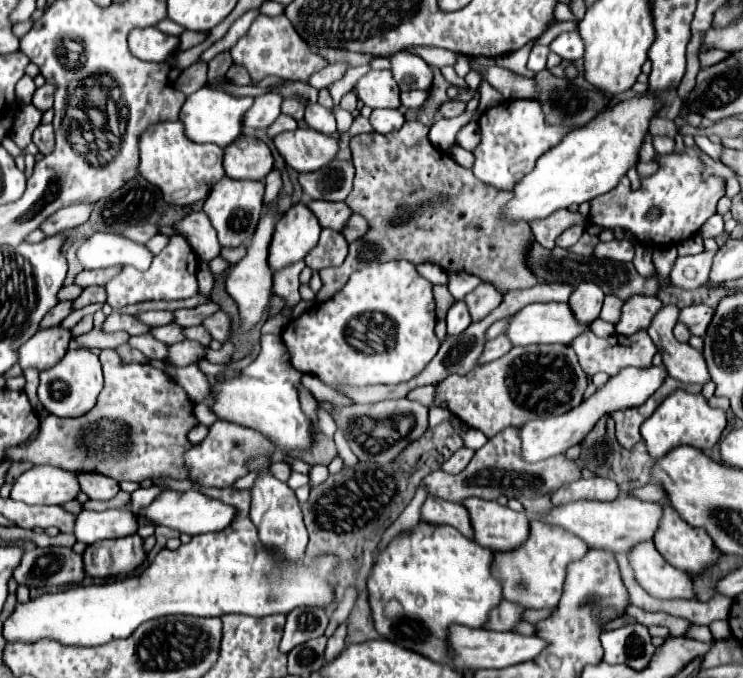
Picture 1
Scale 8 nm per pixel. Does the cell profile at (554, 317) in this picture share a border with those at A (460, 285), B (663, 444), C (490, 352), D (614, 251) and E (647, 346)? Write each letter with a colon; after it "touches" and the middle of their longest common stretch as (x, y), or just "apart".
A: apart
B: apart
C: touches (508, 339)
D: apart
E: touches (579, 335)

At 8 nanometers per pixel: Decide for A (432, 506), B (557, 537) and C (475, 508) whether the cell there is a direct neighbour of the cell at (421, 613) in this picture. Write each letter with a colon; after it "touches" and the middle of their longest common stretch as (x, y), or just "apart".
A: touches (450, 525)
B: touches (494, 578)
C: touches (482, 546)

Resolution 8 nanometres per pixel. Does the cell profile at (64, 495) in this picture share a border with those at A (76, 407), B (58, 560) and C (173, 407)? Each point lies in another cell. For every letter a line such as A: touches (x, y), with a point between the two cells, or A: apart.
A: apart
B: apart
C: touches (58, 467)

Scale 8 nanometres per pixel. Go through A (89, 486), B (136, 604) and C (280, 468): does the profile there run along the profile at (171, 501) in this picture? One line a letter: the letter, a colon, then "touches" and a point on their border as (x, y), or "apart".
A: apart
B: touches (221, 502)
C: apart

